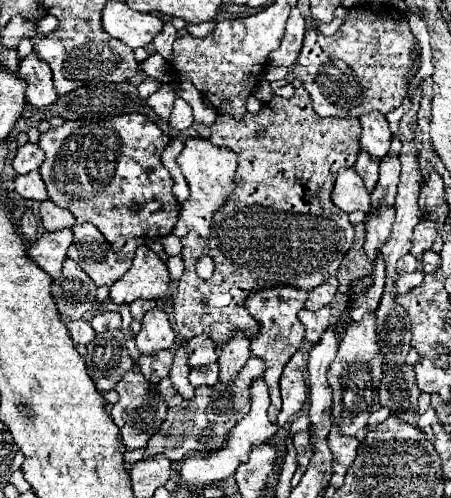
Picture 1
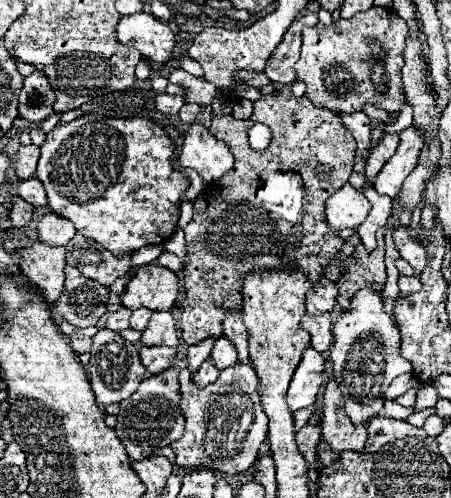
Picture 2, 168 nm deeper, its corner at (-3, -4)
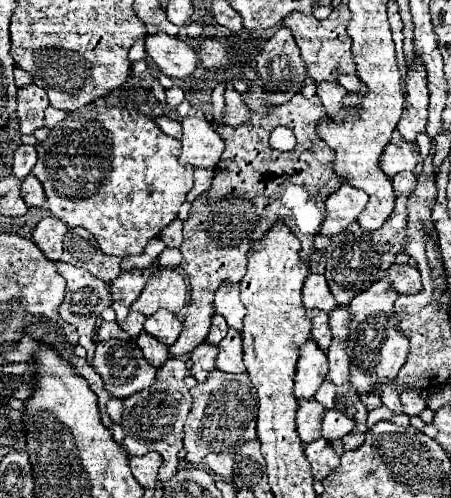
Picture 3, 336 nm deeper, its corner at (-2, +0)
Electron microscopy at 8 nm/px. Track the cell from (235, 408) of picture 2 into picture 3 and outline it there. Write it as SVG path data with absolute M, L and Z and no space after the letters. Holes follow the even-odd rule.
M215 368L205 382L191 388L193 406L185 422L185 460L205 466L217 476L233 476L233 454L247 440L257 438L257 396L247 374L227 374Z

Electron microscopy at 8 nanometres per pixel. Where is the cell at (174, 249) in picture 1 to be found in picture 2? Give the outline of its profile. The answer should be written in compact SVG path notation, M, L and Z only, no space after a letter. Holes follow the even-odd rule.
M164 250L164 252L162 252L160 256L158 256L156 264L164 266L164 268L168 268L168 270L172 270L172 272L178 272L178 270L182 270L182 264L180 264L180 258L178 258L176 254L168 252L168 250Z

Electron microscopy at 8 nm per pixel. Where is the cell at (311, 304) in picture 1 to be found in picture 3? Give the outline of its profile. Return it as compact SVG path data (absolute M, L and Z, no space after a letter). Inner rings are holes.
M323 274L307 276L307 280L303 284L303 304L305 304L305 308L317 308L317 310L325 310L325 312L331 312L337 306Z

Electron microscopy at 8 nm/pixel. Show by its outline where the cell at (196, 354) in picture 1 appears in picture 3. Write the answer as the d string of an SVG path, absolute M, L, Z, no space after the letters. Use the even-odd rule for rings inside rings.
M229 328L227 336L219 344L219 356L217 356L217 368L231 374L243 374L243 346L241 346L241 334Z

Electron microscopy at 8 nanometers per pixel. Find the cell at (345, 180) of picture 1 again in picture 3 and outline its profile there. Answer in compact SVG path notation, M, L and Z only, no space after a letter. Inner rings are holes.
M341 184L341 188L333 192L325 204L327 212L321 226L321 236L335 236L357 220L367 204L367 194L363 190L349 188L349 184Z

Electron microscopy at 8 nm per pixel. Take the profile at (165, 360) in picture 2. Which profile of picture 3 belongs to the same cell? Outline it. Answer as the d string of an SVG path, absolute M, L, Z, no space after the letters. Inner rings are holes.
M141 332L139 336L137 336L137 346L143 350L143 354L145 354L145 358L147 358L147 362L149 364L155 364L157 368L167 360L167 346L165 344L161 344L159 340L155 340L151 334L147 334L147 332Z

